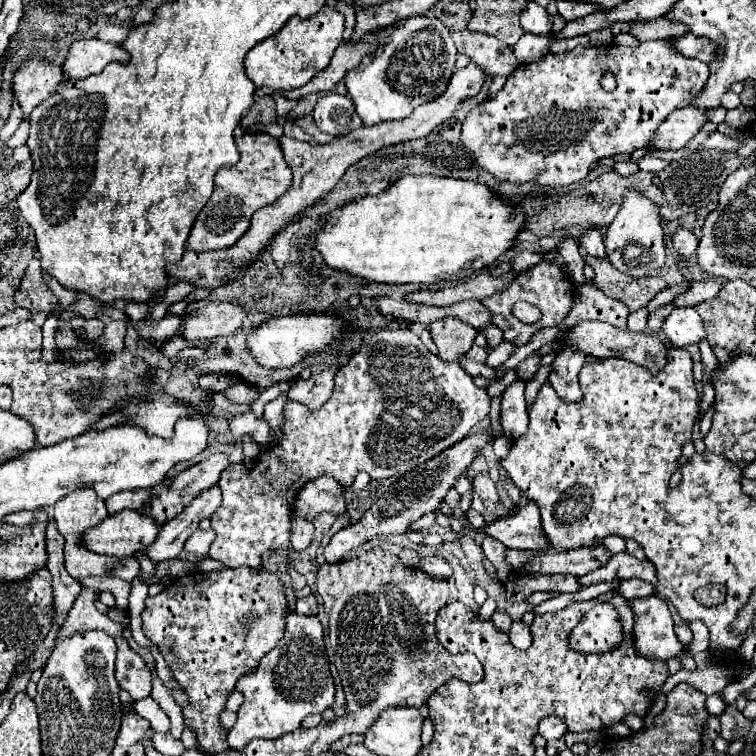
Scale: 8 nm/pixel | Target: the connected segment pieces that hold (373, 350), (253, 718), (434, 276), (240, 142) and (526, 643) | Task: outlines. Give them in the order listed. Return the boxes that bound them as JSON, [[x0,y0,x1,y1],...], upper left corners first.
[[209,328,489,572],[227,612,335,750],[315,174,525,284],[187,134,291,252],[509,622,531,650]]

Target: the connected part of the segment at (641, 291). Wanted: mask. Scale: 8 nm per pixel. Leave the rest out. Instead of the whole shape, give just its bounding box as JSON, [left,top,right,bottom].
[583,254,667,312]

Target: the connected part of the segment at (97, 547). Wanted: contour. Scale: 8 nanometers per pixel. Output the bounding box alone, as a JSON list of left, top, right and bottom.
[83,510,161,556]

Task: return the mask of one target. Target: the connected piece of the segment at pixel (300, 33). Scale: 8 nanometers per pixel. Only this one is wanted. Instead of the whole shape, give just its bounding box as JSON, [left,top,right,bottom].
[245,6,343,92]

